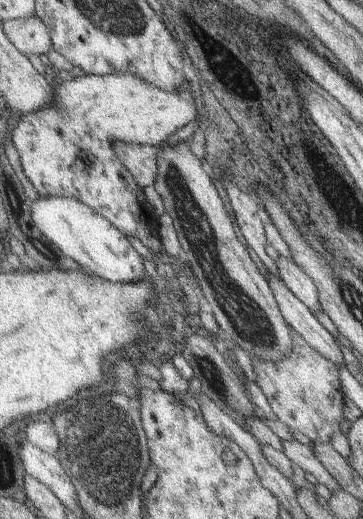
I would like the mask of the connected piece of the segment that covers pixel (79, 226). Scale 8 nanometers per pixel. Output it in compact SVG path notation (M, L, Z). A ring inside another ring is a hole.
M42 198L33 206L41 230L65 255L85 270L118 283L136 283L146 277L146 265L140 251L110 219L76 198Z

